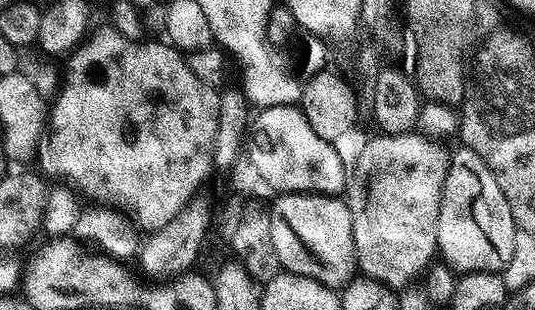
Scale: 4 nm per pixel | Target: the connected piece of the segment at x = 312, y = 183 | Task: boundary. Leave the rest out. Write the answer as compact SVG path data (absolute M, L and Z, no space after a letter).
M281 105L258 109L248 126L248 157L250 165L258 172L258 177L266 185L271 185L278 193L325 193L338 195L347 188L348 169L342 166L342 159L331 142L320 139L308 124L308 119L298 105Z

